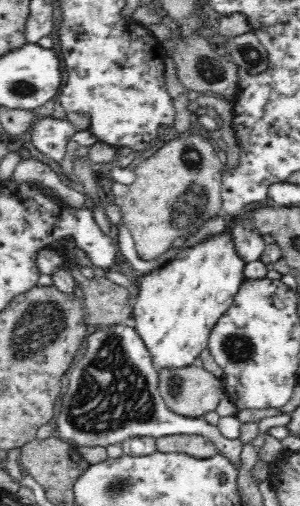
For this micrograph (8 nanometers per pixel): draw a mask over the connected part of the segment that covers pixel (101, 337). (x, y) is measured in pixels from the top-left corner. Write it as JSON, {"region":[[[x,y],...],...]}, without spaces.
{"region":[[[129,322],[127,324],[118,324],[118,326],[106,326],[106,328],[99,328],[92,334],[86,337],[86,352],[84,352],[84,356],[82,356],[81,360],[74,361],[74,366],[71,366],[70,374],[68,374],[68,388],[66,390],[66,394],[62,395],[62,404],[61,410],[58,414],[58,420],[56,421],[57,428],[55,429],[56,435],[67,442],[73,443],[76,442],[79,446],[110,446],[110,444],[118,444],[124,442],[124,440],[137,436],[153,436],[154,438],[160,437],[172,437],[173,435],[195,435],[199,434],[205,436],[207,439],[210,439],[212,443],[218,447],[219,452],[222,453],[222,456],[226,457],[232,465],[237,466],[239,469],[241,466],[241,458],[240,452],[242,452],[241,443],[242,440],[240,438],[230,440],[228,438],[224,438],[220,429],[217,426],[212,426],[209,422],[206,422],[203,417],[198,418],[188,418],[186,415],[176,414],[174,411],[170,410],[164,399],[161,397],[159,391],[159,370],[155,368],[152,362],[152,357],[150,357],[150,351],[146,350],[146,345],[144,345],[144,341],[142,341],[142,337],[138,336],[136,333],[136,329]]]}

